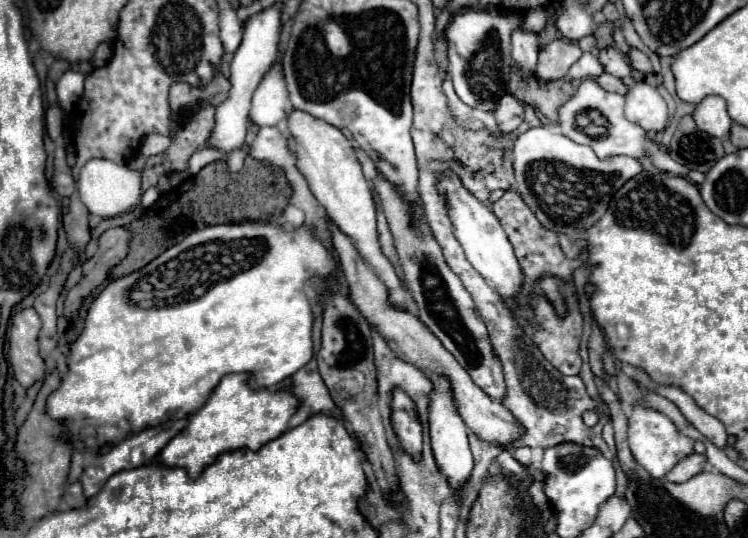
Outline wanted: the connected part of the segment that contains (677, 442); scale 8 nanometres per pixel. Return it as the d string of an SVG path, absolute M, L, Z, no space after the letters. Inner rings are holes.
M638 404L628 414L628 444L636 462L652 478L664 478L682 458L694 452L694 440L680 434L676 424L672 424L668 416L664 416L662 412L656 412L654 408L638 406Z

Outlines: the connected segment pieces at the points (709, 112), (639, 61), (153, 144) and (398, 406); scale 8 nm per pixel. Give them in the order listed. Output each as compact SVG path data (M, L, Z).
M706 96L694 110L696 126L702 132L708 132L708 136L726 138L732 130L732 118L728 116L726 102L720 96Z
M630 50L630 64L632 64L632 68L634 70L638 70L638 72L644 72L644 74L654 74L652 72L652 64L650 64L650 60L648 60L648 56L646 54L642 54L640 50Z
M148 134L144 140L142 140L142 146L140 146L140 152L150 158L154 154L162 154L164 150L168 150L168 146L172 144L170 138L166 136L160 136L160 134Z
M400 390L394 392L394 400L392 400L392 424L394 424L394 432L400 438L402 448L418 460L422 450L422 428L416 416L414 402Z

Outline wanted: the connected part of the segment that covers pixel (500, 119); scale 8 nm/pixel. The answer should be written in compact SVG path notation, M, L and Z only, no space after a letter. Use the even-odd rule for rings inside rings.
M506 94L506 96L502 96L500 104L496 104L496 108L490 114L498 122L500 132L514 132L522 122L524 108L518 98L514 98L512 94Z

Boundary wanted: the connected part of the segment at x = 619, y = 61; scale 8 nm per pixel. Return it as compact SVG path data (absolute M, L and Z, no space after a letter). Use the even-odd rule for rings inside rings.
M604 48L600 50L598 54L598 60L600 64L604 66L604 72L616 76L616 78L626 78L626 76L632 76L632 68L628 64L628 60L624 58L624 54L616 48Z

